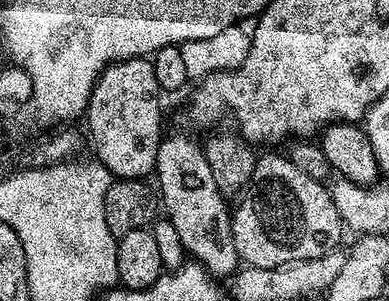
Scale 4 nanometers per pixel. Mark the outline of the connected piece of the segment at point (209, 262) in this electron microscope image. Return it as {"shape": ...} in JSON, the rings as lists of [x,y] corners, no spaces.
{"shape":[[[175,132],[172,136],[171,133],[164,135],[159,142],[154,175],[156,177],[159,176],[157,192],[161,197],[162,207],[163,204],[167,207],[165,216],[177,228],[178,237],[181,238],[181,242],[184,244],[186,255],[194,263],[203,267],[211,277],[234,277],[241,261],[239,259],[239,251],[235,245],[235,239],[233,238],[233,230],[231,229],[231,212],[229,211],[228,201],[217,186],[217,178],[213,178],[213,170],[209,170],[209,162],[207,161],[204,145],[200,141],[198,144],[193,137],[186,136],[183,132]]]}

